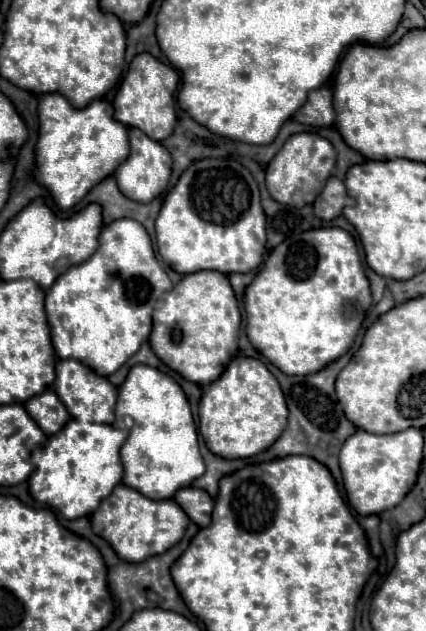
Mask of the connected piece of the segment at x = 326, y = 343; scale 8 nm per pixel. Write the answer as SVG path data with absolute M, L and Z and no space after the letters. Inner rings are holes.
M339 227L311 229L277 245L269 253L253 283L245 289L247 337L251 345L285 375L309 375L323 369L327 363L333 363L351 349L369 305L369 281L365 277L355 239Z

